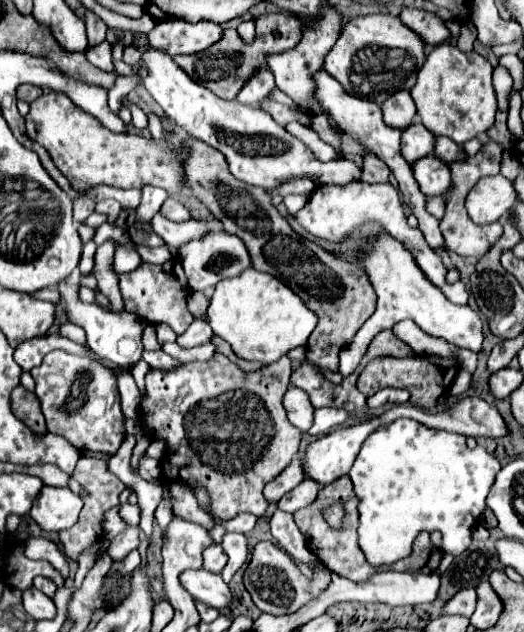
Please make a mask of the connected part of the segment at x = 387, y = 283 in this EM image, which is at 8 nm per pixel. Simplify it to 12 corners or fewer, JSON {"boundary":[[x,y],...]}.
{"boundary":[[374,234],[356,260],[378,308],[340,350],[344,378],[368,342],[402,318],[476,354],[480,316],[452,304],[396,238]]}

